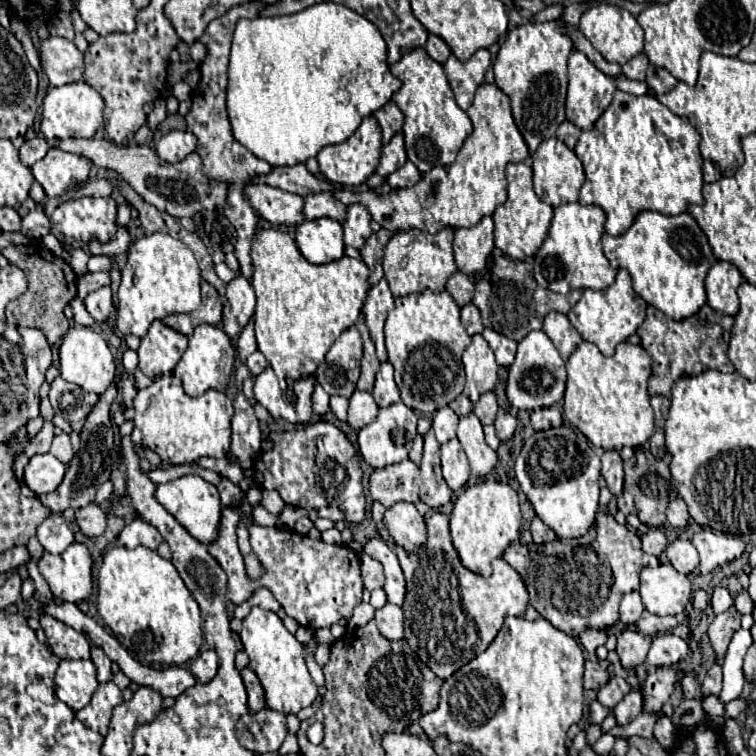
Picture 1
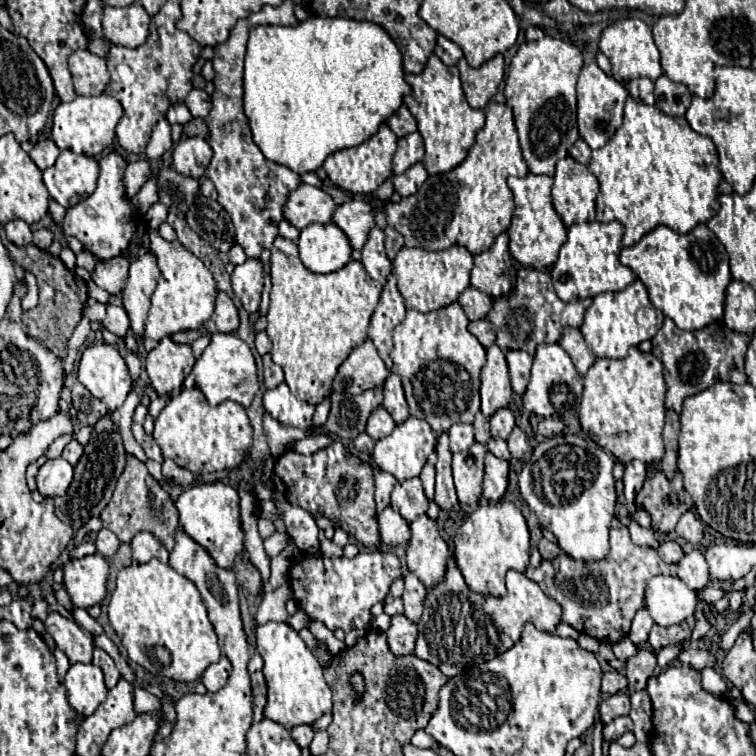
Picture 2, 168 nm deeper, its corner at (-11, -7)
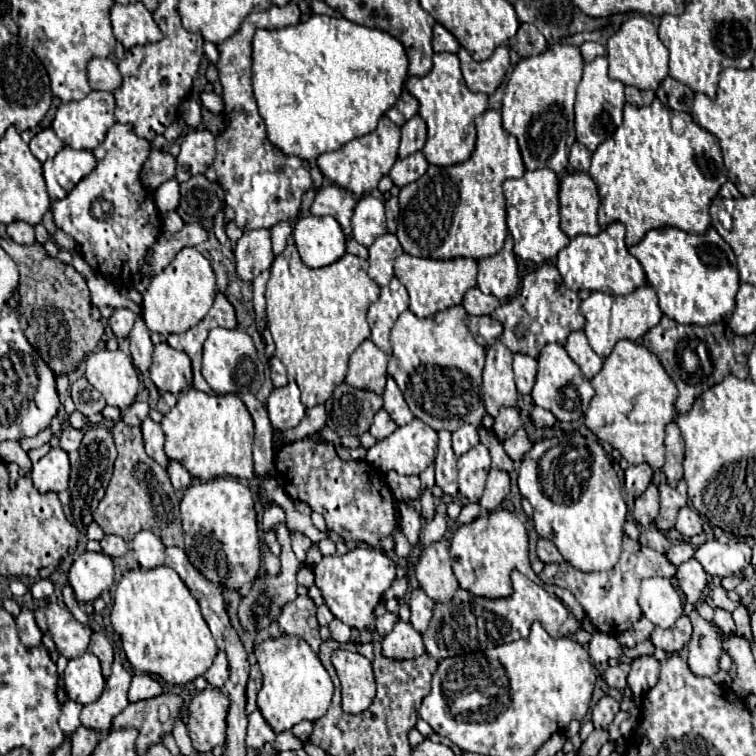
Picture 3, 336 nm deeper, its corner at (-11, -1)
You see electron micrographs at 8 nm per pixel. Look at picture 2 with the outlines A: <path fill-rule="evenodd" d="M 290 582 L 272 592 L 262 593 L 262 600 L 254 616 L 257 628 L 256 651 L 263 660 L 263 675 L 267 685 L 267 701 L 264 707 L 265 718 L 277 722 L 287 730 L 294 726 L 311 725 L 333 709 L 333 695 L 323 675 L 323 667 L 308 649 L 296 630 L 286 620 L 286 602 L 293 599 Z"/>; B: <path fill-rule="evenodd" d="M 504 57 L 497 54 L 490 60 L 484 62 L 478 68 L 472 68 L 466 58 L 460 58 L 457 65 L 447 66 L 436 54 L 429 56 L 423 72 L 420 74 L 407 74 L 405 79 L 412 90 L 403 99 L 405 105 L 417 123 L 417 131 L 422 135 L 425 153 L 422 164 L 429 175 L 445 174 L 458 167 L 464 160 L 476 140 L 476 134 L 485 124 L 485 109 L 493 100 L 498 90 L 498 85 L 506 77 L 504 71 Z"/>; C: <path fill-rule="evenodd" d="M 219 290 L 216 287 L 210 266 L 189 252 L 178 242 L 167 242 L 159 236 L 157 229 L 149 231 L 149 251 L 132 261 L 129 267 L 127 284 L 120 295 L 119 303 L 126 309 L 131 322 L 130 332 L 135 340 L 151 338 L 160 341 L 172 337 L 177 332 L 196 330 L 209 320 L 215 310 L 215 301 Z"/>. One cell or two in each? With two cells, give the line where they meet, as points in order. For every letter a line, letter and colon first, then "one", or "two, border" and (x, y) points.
A: two, border (284, 622), (271, 620), (257, 626)
B: two, border (457, 65), (465, 100), (472, 107), (484, 109)
C: two, border (149, 251), (156, 257), (160, 274), (150, 297), (150, 306), (144, 325), (145, 336)

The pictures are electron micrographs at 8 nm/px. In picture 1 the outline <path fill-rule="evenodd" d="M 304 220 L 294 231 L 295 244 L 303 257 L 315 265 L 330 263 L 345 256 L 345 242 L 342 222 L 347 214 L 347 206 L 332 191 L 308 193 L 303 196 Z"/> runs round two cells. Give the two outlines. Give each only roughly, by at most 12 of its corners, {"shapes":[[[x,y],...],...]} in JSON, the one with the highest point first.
{"shapes":[[[332,191],[303,196],[304,220],[343,222],[347,206]],[[303,220],[294,238],[309,263],[345,256],[342,222]]]}

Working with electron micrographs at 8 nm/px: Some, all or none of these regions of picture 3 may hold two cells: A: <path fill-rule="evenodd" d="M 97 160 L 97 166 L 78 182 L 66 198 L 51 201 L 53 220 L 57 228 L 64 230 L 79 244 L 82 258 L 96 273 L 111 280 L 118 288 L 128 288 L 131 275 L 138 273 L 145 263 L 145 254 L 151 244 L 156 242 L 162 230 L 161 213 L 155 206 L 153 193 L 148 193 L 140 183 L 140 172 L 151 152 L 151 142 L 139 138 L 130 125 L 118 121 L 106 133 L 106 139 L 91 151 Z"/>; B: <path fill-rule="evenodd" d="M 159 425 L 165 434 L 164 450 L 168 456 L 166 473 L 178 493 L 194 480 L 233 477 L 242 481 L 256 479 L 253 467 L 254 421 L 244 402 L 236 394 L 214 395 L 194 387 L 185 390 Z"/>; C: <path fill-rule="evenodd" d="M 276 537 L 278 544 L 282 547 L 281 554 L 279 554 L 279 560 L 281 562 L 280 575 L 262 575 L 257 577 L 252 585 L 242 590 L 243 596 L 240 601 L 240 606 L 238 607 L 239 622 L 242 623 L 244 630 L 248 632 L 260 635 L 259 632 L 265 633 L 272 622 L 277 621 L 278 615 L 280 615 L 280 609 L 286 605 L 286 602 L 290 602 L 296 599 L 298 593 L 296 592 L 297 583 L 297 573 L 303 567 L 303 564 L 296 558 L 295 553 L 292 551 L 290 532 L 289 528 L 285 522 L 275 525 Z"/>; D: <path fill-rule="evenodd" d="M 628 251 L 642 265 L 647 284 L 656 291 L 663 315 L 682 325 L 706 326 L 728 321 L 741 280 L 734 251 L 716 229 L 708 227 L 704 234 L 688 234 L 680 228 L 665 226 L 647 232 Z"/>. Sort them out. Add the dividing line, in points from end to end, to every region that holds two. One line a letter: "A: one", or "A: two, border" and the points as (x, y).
A: one
B: two, border (169, 459), (179, 461), (194, 479)
C: one
D: one

